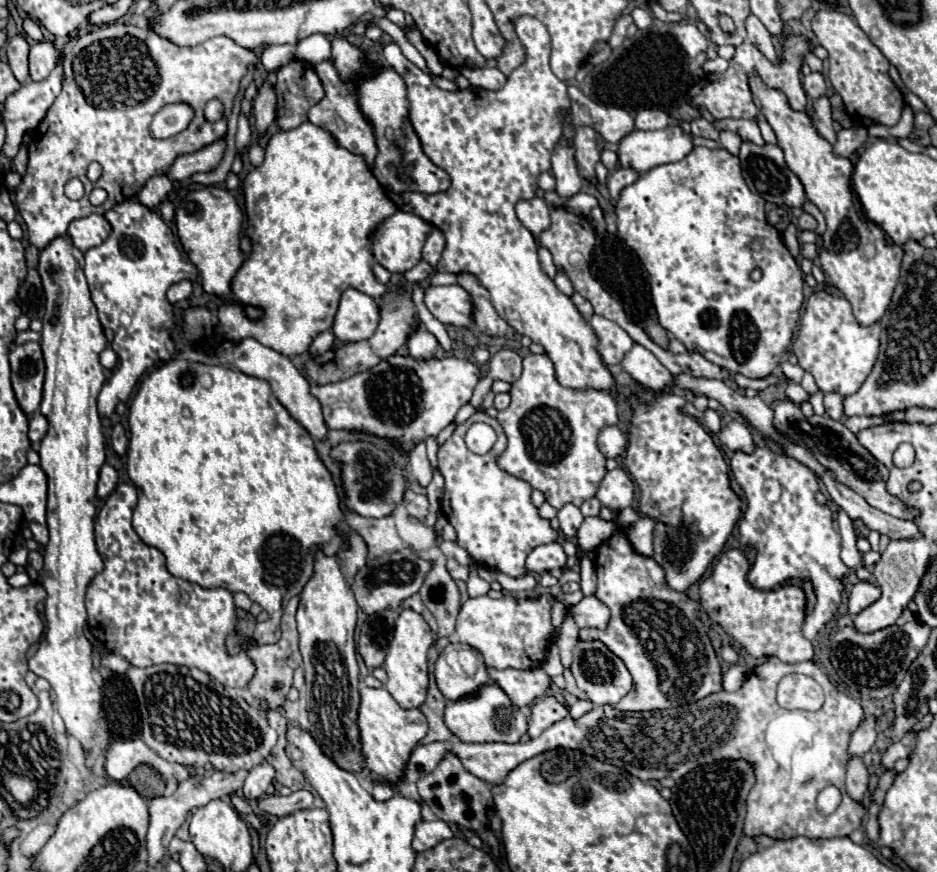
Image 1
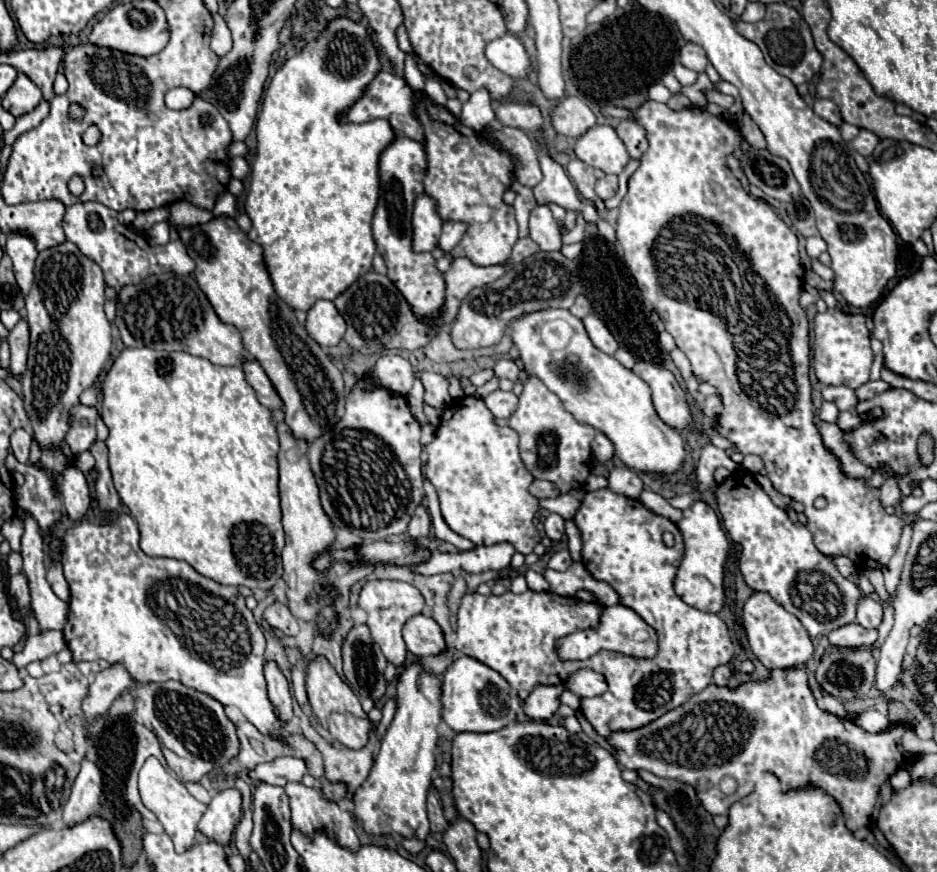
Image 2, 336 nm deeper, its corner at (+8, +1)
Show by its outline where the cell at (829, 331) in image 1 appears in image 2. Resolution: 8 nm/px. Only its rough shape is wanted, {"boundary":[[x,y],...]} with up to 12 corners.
{"boundary":[[864,315],[814,317],[814,373],[858,389],[874,353]]}

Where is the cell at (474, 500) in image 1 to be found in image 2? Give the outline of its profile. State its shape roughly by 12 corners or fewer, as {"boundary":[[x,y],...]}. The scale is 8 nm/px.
{"boundary":[[482,399],[426,447],[442,517],[474,545],[540,543],[518,435]]}

